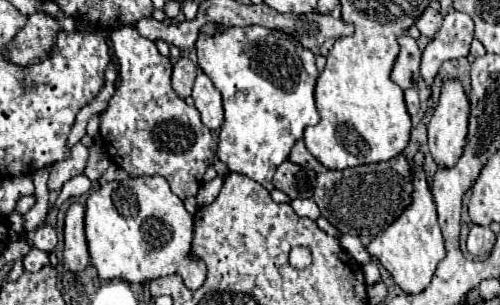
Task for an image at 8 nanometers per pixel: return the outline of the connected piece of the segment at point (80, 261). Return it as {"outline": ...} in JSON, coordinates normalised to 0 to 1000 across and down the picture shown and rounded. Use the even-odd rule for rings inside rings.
{"outline":[[[144,669],[128,741],[128,879],[140,892],[164,892],[176,866],[180,826],[168,767],[168,682]]]}

